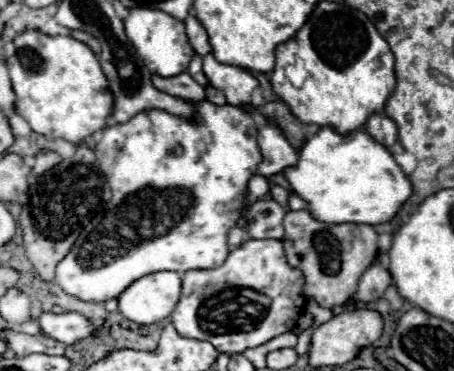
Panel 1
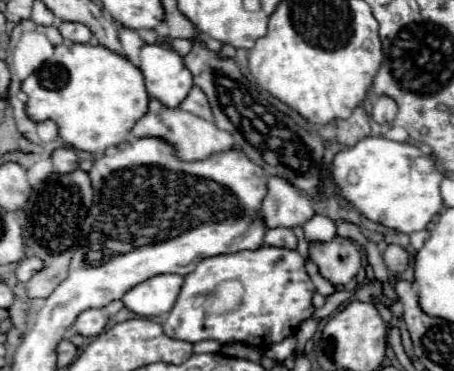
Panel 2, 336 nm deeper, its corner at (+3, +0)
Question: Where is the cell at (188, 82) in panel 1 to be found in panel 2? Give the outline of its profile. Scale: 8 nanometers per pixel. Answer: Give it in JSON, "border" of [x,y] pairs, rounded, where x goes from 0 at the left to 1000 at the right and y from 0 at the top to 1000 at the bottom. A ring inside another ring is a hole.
{"border":[[[425,232],[421,248],[412,253],[412,264],[394,280],[399,296],[412,296],[438,318],[452,318],[452,323],[469,323],[469,307],[465,307],[465,291],[460,291],[460,275],[452,270],[452,253],[443,248],[443,237]]]}

